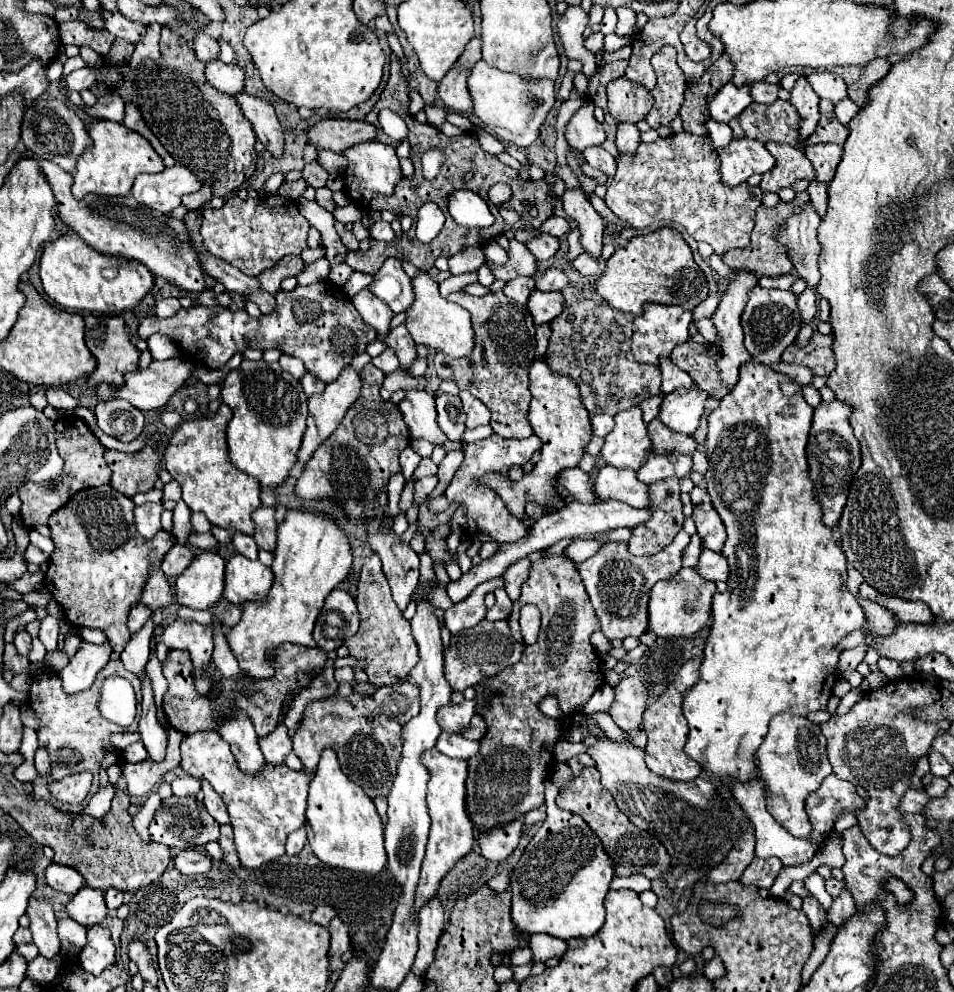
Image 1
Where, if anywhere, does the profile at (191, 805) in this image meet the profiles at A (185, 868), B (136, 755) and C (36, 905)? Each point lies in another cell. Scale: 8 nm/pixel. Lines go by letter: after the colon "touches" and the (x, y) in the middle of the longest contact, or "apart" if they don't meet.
A: touches (190, 849)
B: apart
C: apart

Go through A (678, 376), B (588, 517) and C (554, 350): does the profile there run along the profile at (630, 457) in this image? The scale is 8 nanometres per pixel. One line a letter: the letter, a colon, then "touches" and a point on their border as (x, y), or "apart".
A: apart
B: apart
C: touches (626, 409)

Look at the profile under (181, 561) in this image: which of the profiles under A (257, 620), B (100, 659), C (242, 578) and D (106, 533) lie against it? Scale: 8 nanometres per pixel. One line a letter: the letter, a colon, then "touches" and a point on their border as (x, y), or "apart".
A: apart
B: apart
C: apart
D: touches (166, 553)

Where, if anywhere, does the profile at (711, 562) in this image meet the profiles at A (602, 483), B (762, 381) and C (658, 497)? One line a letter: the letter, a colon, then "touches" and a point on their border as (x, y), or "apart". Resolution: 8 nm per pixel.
A: apart
B: touches (727, 565)
C: apart

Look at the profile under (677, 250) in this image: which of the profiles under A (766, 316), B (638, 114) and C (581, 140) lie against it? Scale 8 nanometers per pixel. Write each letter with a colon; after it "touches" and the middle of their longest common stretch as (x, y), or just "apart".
A: apart
B: apart
C: apart

